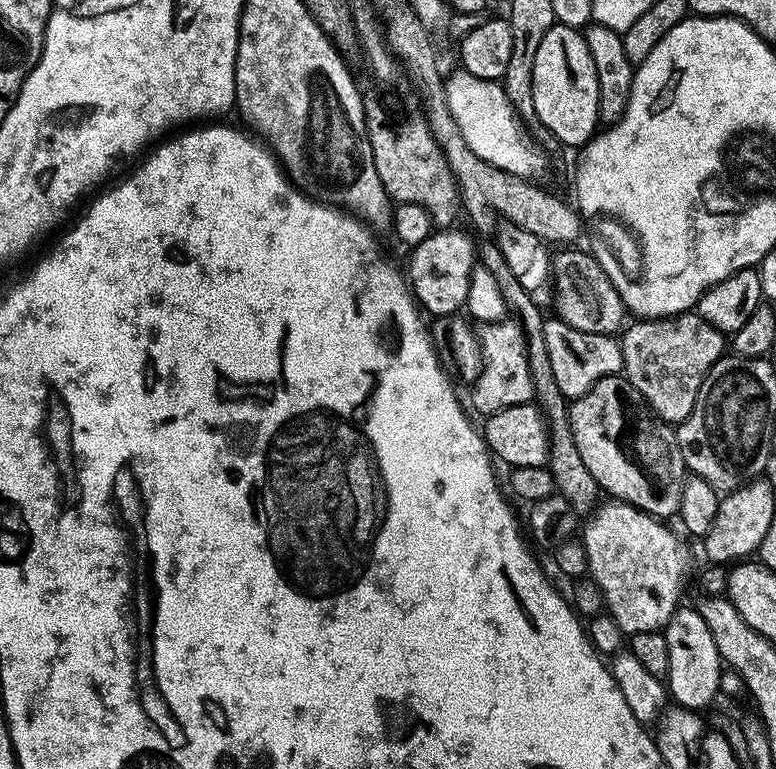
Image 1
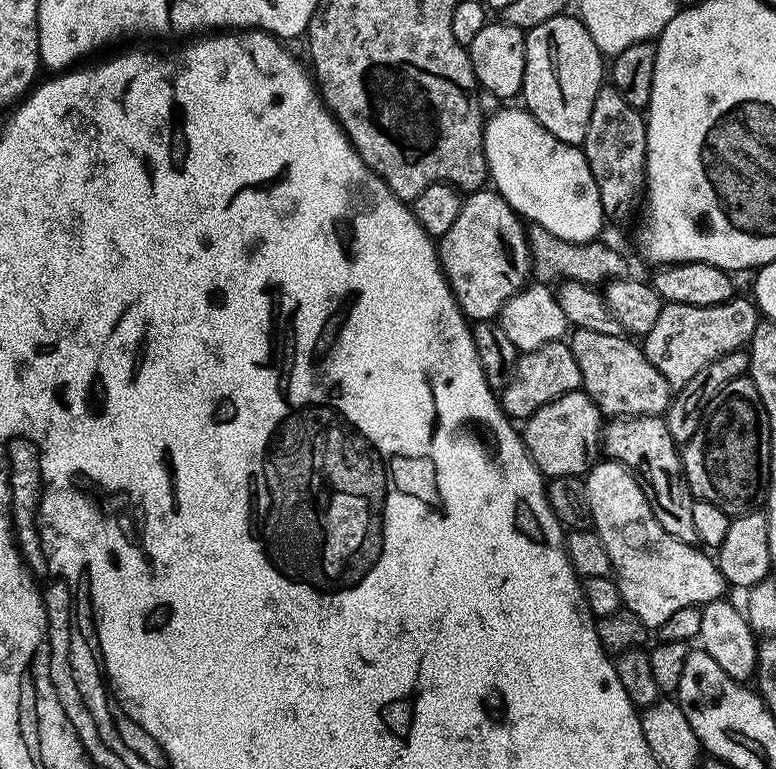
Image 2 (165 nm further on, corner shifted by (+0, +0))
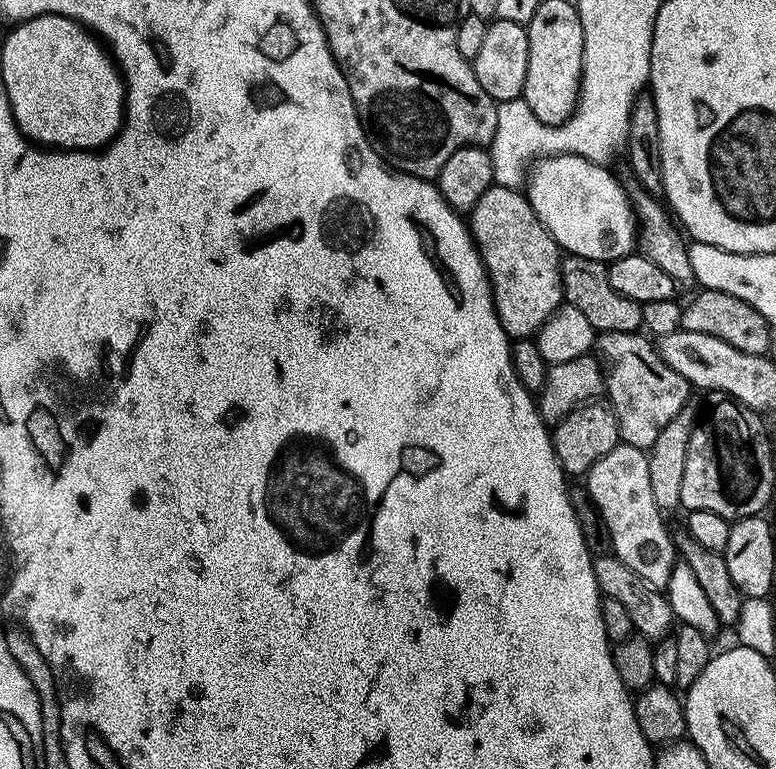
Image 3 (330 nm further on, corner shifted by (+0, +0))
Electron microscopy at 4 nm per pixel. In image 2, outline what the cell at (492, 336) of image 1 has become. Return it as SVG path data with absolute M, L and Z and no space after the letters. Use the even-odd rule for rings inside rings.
M564 340L546 342L537 352L525 352L516 357L514 382L499 393L500 408L513 422L529 420L546 402L562 398L562 394L575 392L581 387L578 362L574 362L571 347Z

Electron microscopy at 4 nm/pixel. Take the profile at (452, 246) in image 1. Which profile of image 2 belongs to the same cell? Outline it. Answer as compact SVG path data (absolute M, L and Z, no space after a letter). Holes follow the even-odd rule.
M481 190L463 197L460 213L438 240L440 271L452 288L452 297L469 321L496 320L502 306L520 291L520 276L532 271L532 252L527 239L516 246L516 264L504 245L504 236L516 236L521 221L495 190ZM489 191L489 192L488 192Z

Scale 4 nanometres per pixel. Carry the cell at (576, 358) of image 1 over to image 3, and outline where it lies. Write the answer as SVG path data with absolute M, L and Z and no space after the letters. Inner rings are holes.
M601 331L597 335L594 352L604 370L604 392L616 415L621 441L647 450L654 446L654 438L662 434L666 422L690 403L690 386L678 370L670 370L660 357L657 345L647 335L640 335L639 331Z

